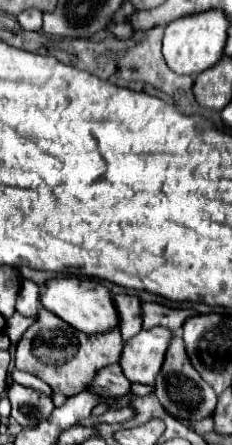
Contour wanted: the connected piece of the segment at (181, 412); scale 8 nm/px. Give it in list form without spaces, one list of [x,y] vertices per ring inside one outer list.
[[[174,335],[170,345],[168,345],[166,359],[162,363],[162,371],[156,377],[154,393],[156,393],[158,401],[162,403],[162,407],[170,415],[184,417],[190,423],[194,423],[196,419],[208,417],[216,407],[216,393],[204,383],[204,379],[194,371],[194,367],[190,367],[190,359],[188,359],[188,355],[184,351],[184,345],[182,345],[182,339],[178,335]]]

